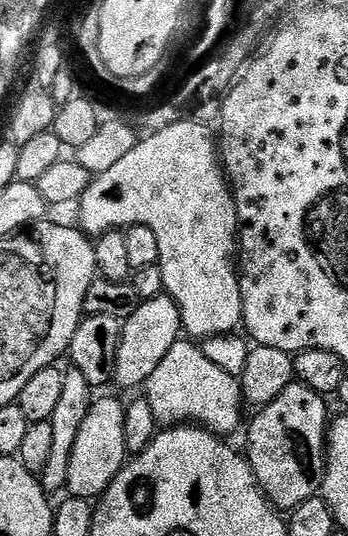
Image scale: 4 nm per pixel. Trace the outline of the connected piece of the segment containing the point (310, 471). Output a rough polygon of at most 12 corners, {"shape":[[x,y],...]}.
{"shape":[[293,381],[245,454],[283,513],[320,494],[328,400]]}

